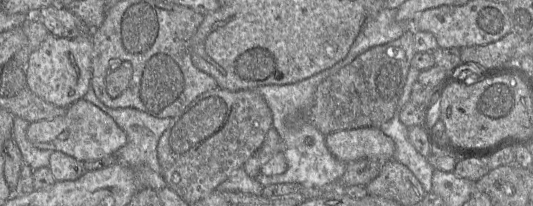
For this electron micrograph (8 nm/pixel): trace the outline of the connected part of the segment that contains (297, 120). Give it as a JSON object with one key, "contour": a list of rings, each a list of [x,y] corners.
{"contour":[[[408,29],[401,37],[389,43],[374,46],[358,55],[351,63],[322,81],[315,90],[312,103],[300,115],[289,116],[288,125],[301,128],[312,125],[324,135],[335,131],[362,127],[377,127],[392,119],[398,112],[398,101],[402,95],[411,60],[415,55],[414,29]]]}

